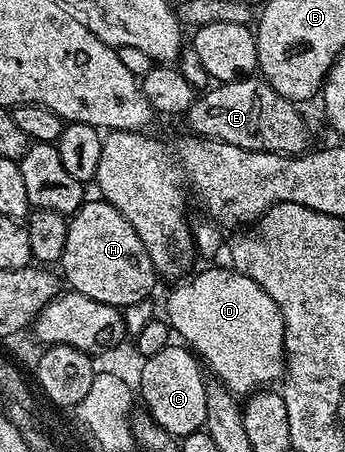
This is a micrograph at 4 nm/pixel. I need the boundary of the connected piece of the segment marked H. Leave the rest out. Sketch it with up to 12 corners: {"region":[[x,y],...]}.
{"region":[[104,200],[68,221],[61,277],[125,308],[156,271],[136,228]]}

